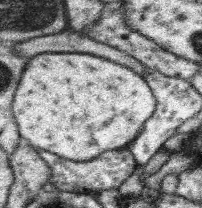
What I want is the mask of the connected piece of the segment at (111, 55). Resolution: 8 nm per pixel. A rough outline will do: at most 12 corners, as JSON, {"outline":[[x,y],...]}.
{"outline":[[66,28],[16,44],[16,53],[84,52],[124,64],[144,79],[146,67],[126,53]]}

